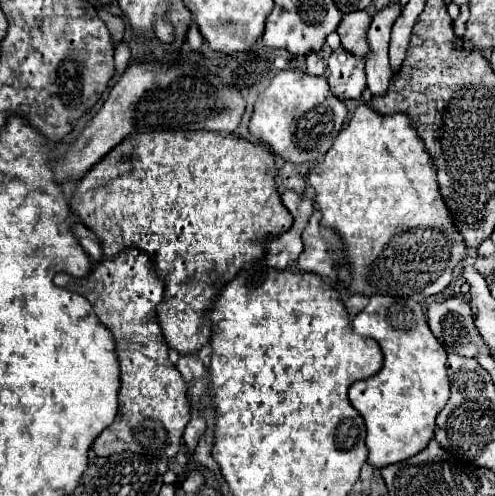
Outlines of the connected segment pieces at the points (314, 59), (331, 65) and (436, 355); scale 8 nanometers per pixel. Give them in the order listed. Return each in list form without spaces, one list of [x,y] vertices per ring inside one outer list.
[[[308,53],[306,55],[306,65],[308,65],[308,73],[310,75],[324,75],[326,67],[322,63],[322,59],[316,53]]]
[[[344,47],[332,51],[328,59],[328,83],[332,93],[346,101],[346,99],[360,99],[362,91],[366,89],[366,73],[364,73],[364,59],[354,57]]]
[[[374,295],[370,297],[368,307],[356,315],[356,319],[352,321],[352,327],[360,335],[376,339],[384,353],[384,367],[374,377],[366,381],[358,381],[350,387],[350,403],[352,407],[358,409],[358,413],[366,421],[366,433],[368,433],[366,445],[370,449],[368,463],[376,469],[382,469],[386,465],[400,463],[420,453],[428,445],[428,441],[434,437],[436,415],[444,409],[450,395],[450,383],[446,375],[446,351],[442,343],[432,335],[420,303],[406,305],[406,303],[396,303],[394,297]]]

